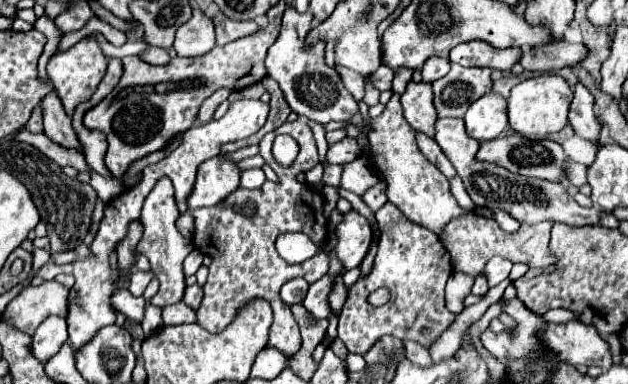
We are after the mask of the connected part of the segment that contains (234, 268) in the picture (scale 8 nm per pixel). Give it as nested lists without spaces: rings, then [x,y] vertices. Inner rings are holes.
[[[297,118],[295,122],[285,122],[279,126],[275,132],[269,132],[263,142],[259,144],[261,156],[269,166],[279,176],[279,184],[275,182],[265,182],[259,190],[253,192],[233,192],[227,196],[221,204],[215,204],[211,208],[199,208],[193,210],[191,216],[195,220],[195,232],[193,232],[193,244],[197,250],[203,254],[209,254],[213,258],[209,266],[209,278],[205,284],[205,296],[201,300],[201,306],[197,308],[197,324],[203,326],[205,330],[217,334],[225,330],[235,312],[249,304],[255,298],[263,298],[271,304],[274,312],[274,328],[270,329],[269,341],[266,347],[273,347],[277,350],[285,350],[285,354],[297,354],[301,348],[301,338],[297,330],[297,322],[289,310],[287,304],[281,302],[279,290],[281,286],[291,280],[291,278],[305,278],[309,284],[319,280],[327,268],[329,268],[329,256],[325,252],[315,254],[311,260],[305,260],[303,264],[289,264],[285,262],[277,250],[275,250],[275,240],[279,234],[285,232],[303,232],[303,234],[313,234],[313,242],[323,242],[327,234],[327,218],[323,216],[323,198],[319,192],[311,190],[307,184],[299,184],[295,176],[301,170],[309,170],[315,164],[319,164],[317,158],[317,144],[313,138],[313,132],[307,124],[305,118]],[[277,134],[289,134],[297,140],[299,144],[299,154],[291,166],[281,166],[273,154],[271,154],[271,144]],[[245,200],[253,200],[257,204],[257,214],[253,218],[241,216],[235,212],[237,204],[243,204]]]

